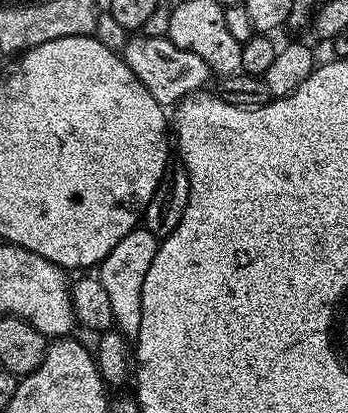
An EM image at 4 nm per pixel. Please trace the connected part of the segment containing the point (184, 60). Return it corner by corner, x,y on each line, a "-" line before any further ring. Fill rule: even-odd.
132,36
127,39
122,49
124,62
138,76
138,80
158,100
158,104
165,108
175,107
188,94
194,94
205,89
210,79
210,71
206,60
194,56
194,52
186,52
186,48
178,48
169,38
145,38

